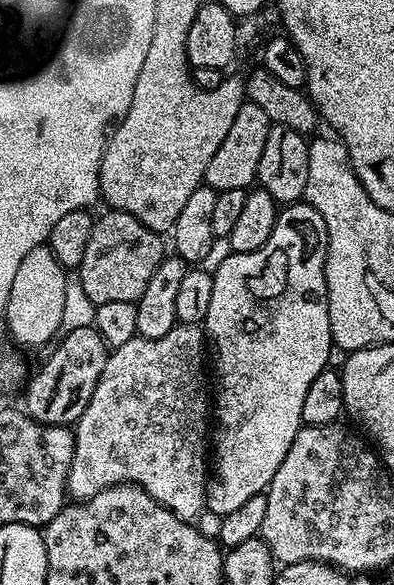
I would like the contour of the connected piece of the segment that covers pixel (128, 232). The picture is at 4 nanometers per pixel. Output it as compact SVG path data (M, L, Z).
M105 210L101 219L92 224L90 241L86 241L86 254L78 268L78 278L87 297L94 304L110 301L135 303L146 293L154 269L166 258L164 243L157 232L151 231L142 221L130 217L125 211Z

